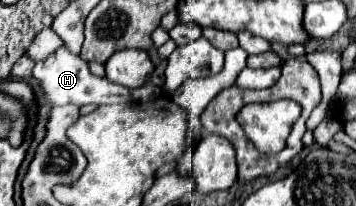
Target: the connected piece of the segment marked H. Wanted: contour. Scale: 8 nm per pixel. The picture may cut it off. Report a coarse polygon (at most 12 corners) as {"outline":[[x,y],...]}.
{"outline":[[59,47],[33,77],[53,105],[129,103],[131,91]]}

